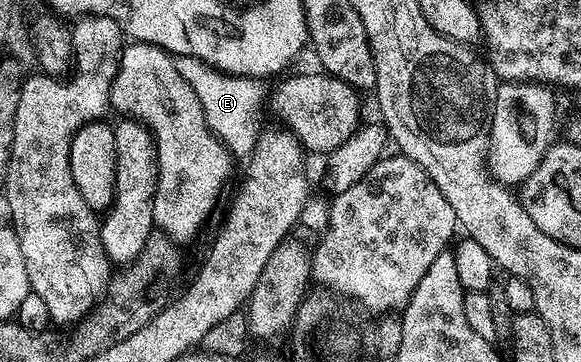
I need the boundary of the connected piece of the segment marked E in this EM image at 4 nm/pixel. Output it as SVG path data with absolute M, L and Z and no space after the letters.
M181 57L176 60L179 73L189 82L203 109L206 125L214 137L225 148L230 156L253 154L253 146L257 143L259 126L253 120L253 114L262 110L267 99L266 84L260 79L222 75L214 67L208 67L202 59Z

